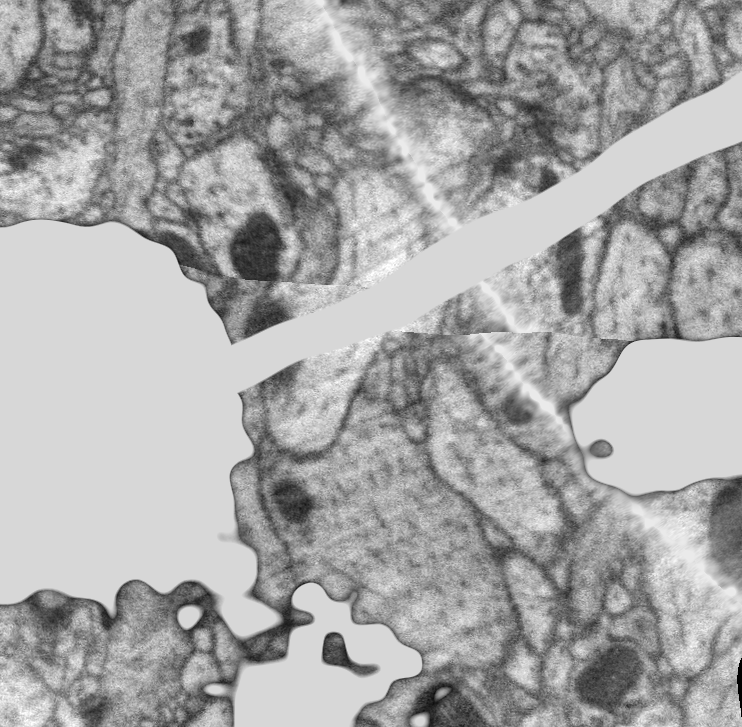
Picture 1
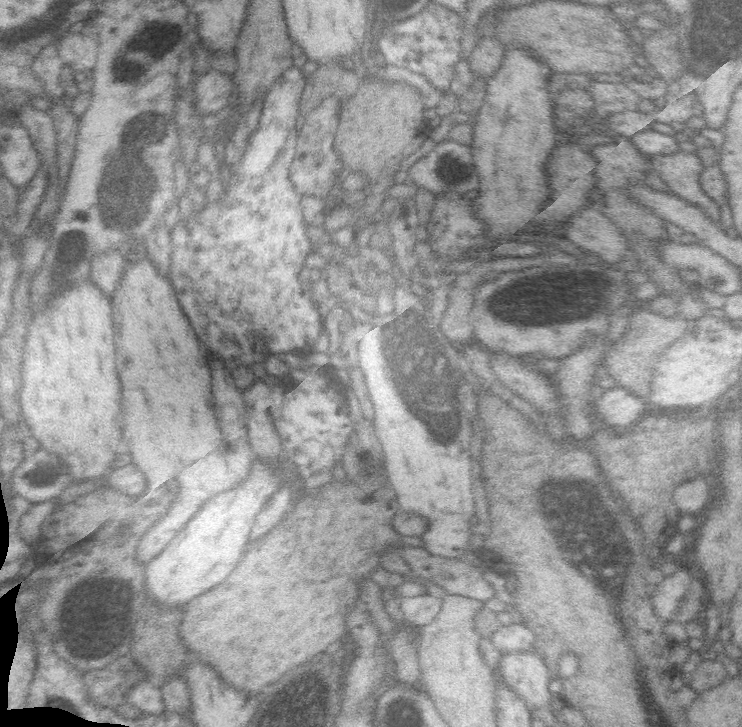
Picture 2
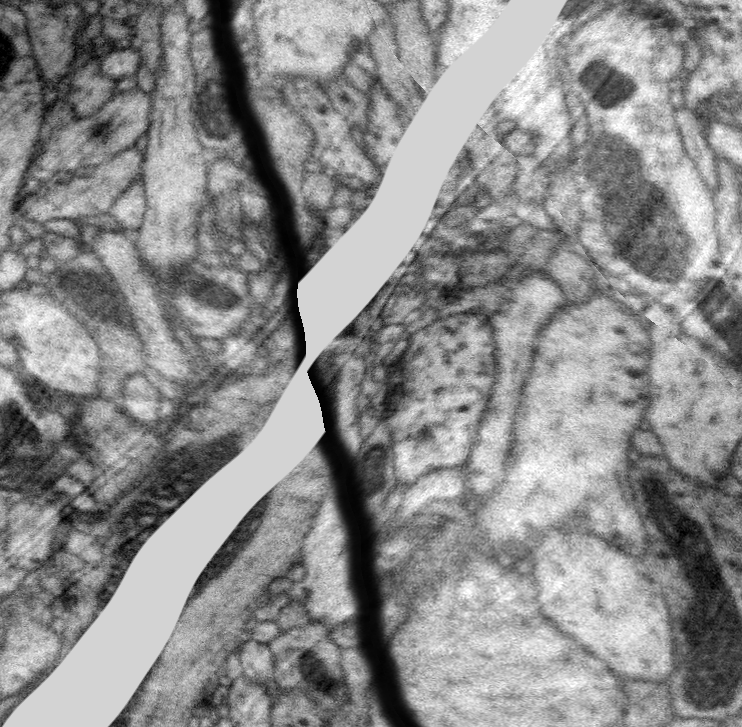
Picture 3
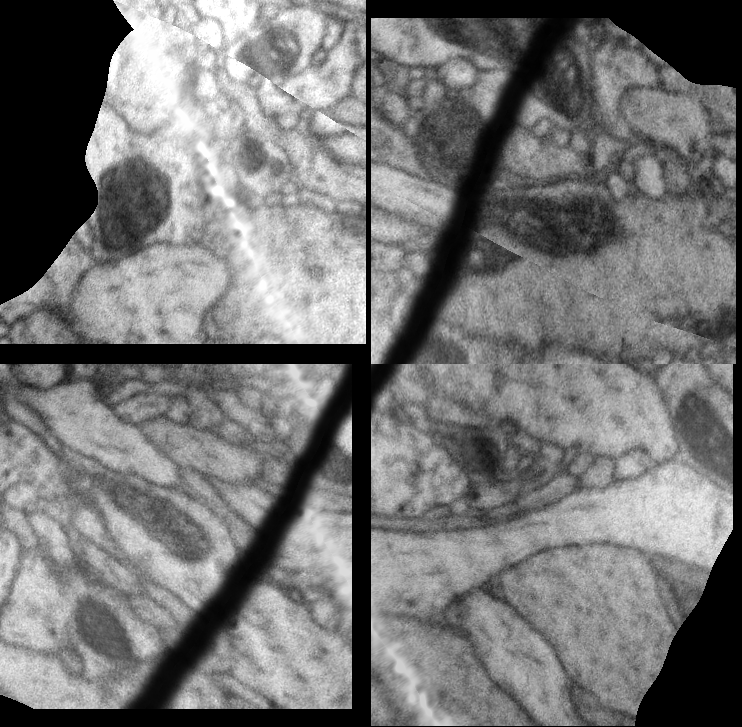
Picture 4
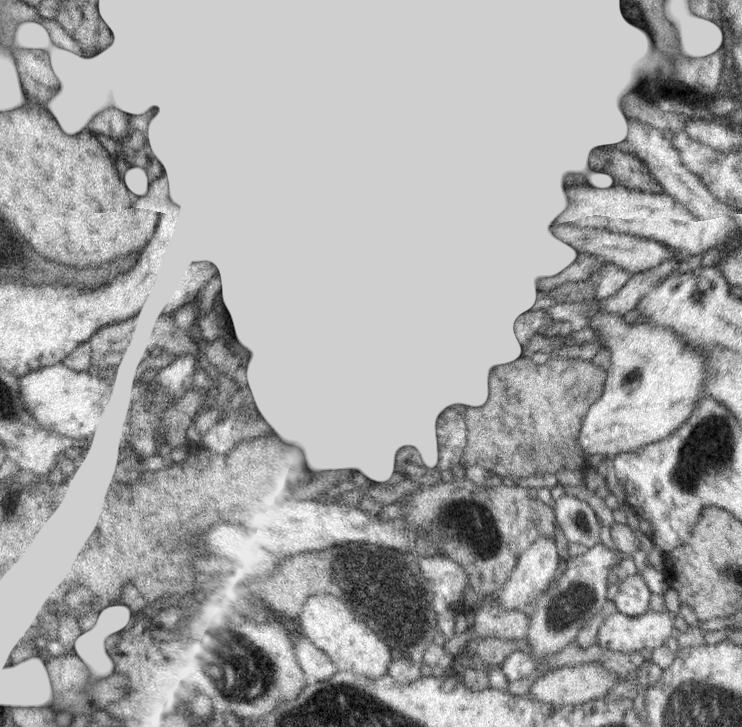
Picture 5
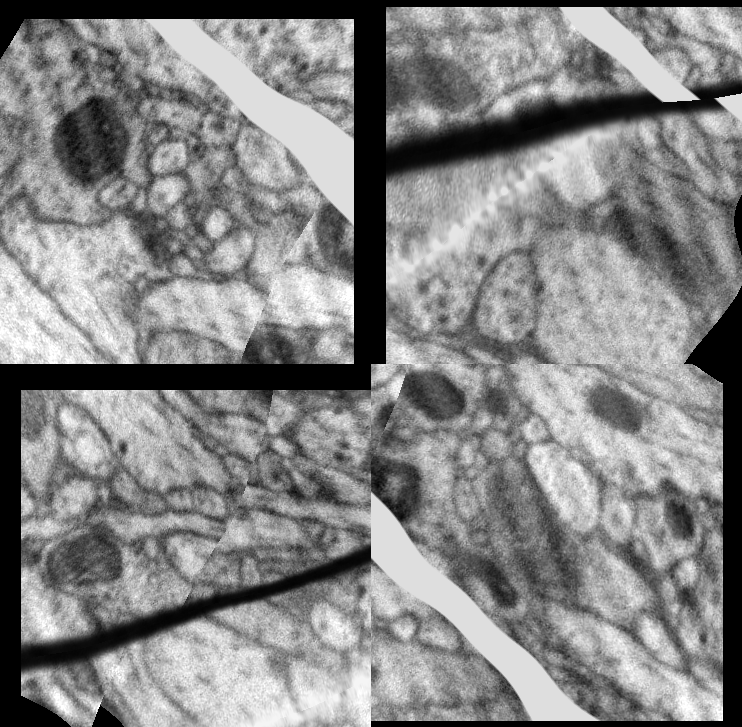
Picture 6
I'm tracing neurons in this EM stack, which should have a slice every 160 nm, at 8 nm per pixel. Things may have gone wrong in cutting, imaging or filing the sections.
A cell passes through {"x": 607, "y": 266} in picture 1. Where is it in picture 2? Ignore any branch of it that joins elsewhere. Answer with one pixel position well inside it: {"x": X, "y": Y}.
{"x": 173, "y": 431}

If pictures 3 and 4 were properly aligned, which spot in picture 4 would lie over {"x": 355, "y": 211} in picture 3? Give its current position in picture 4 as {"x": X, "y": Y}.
{"x": 262, "y": 385}

